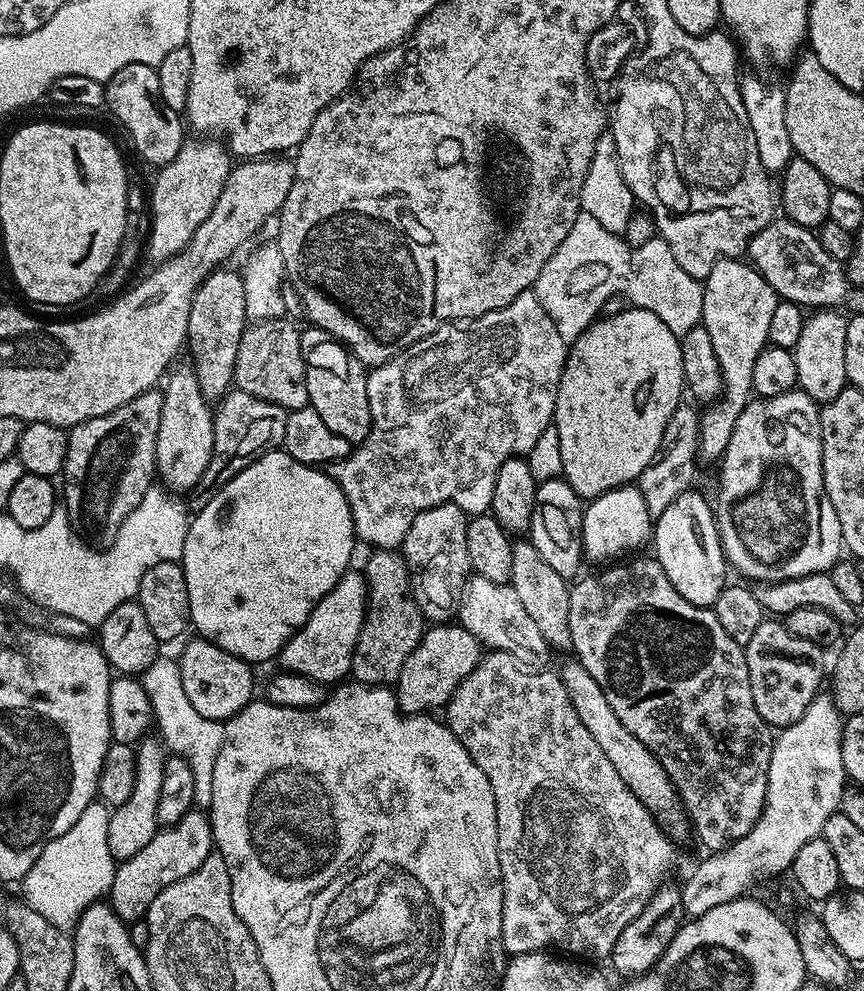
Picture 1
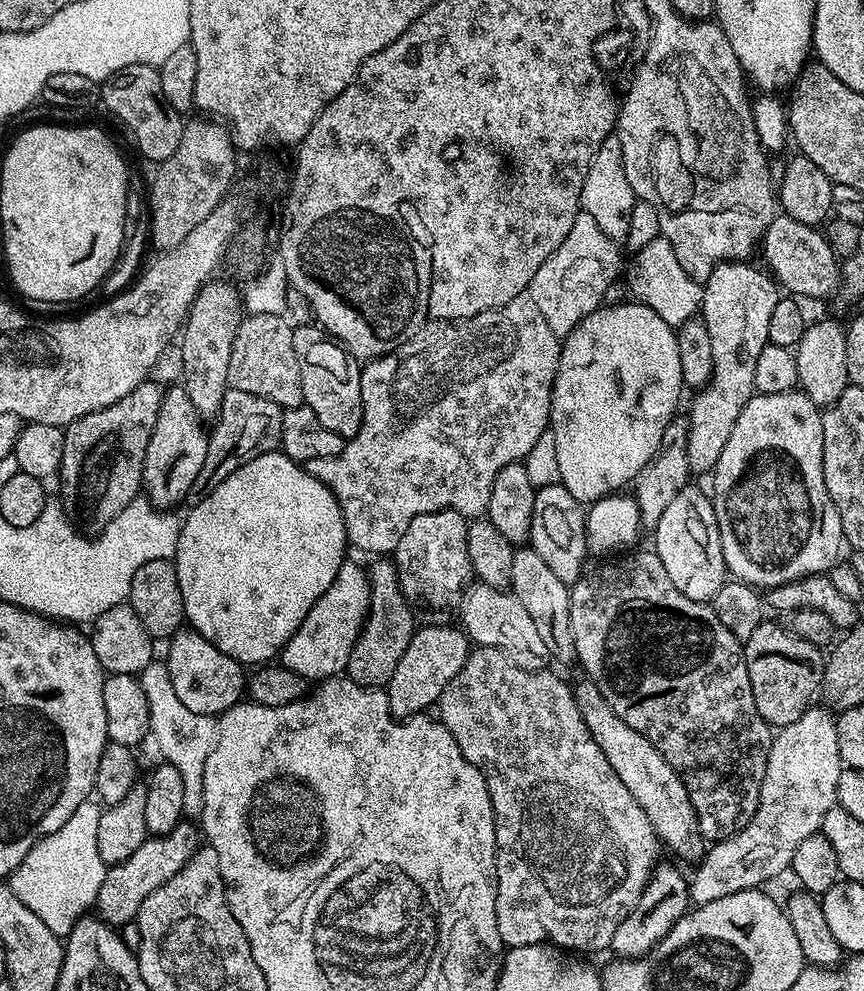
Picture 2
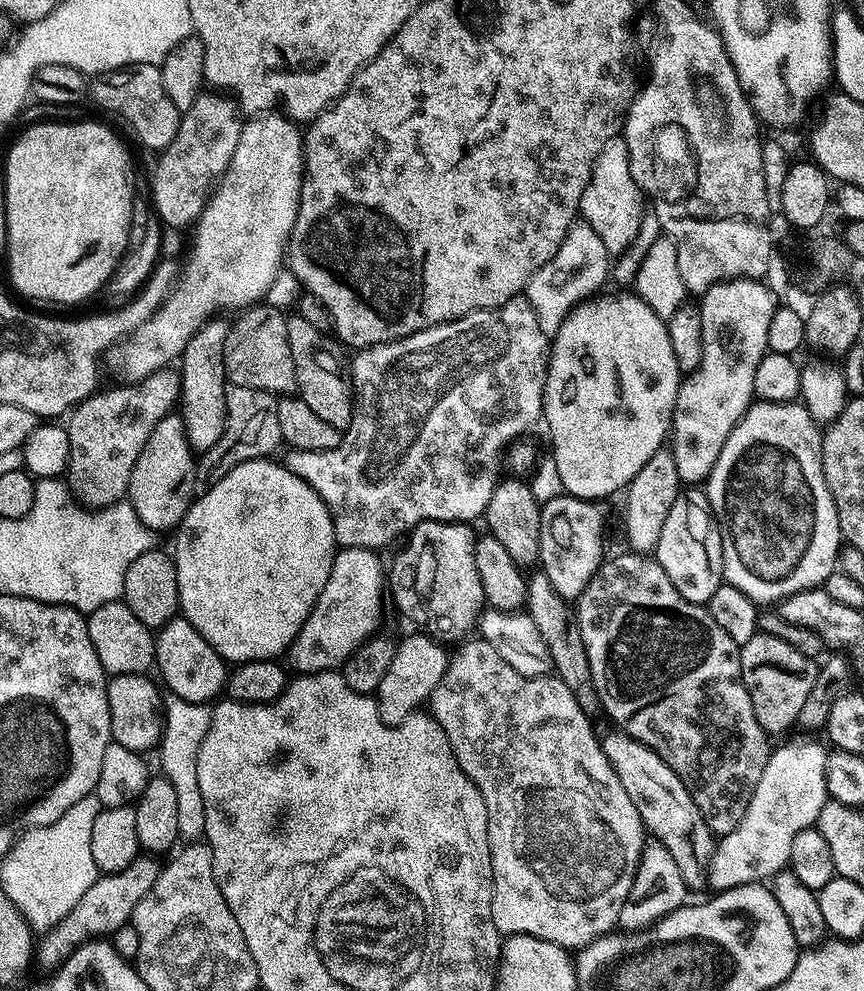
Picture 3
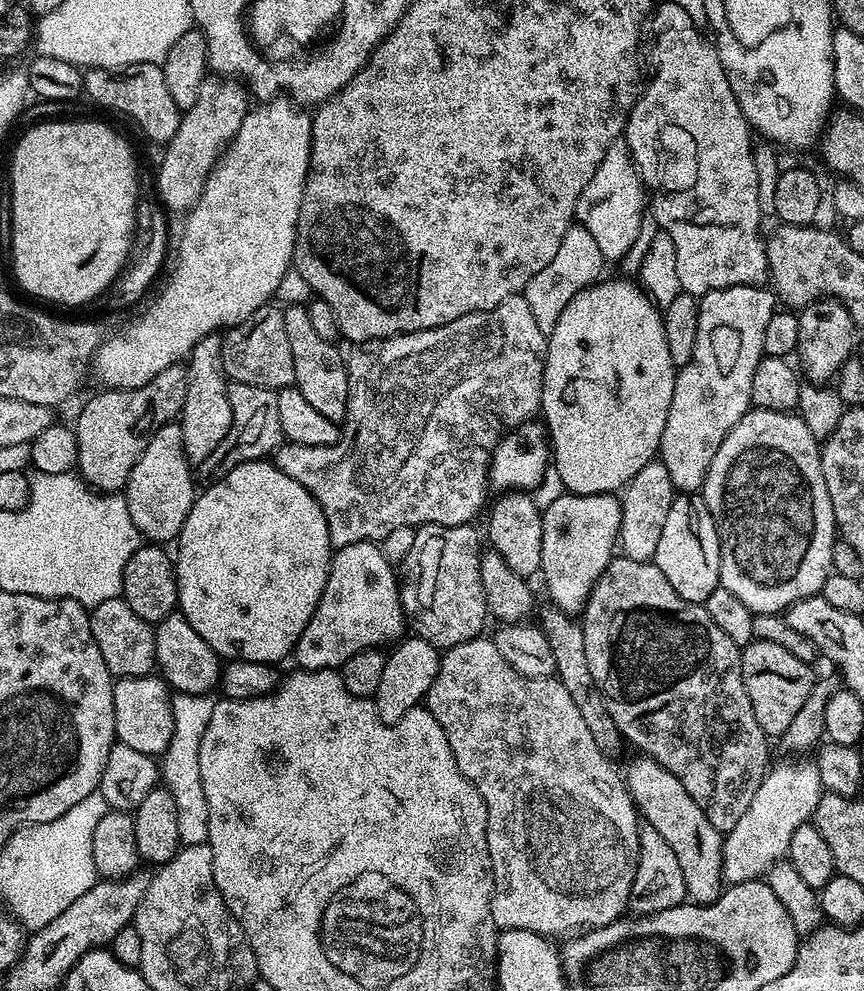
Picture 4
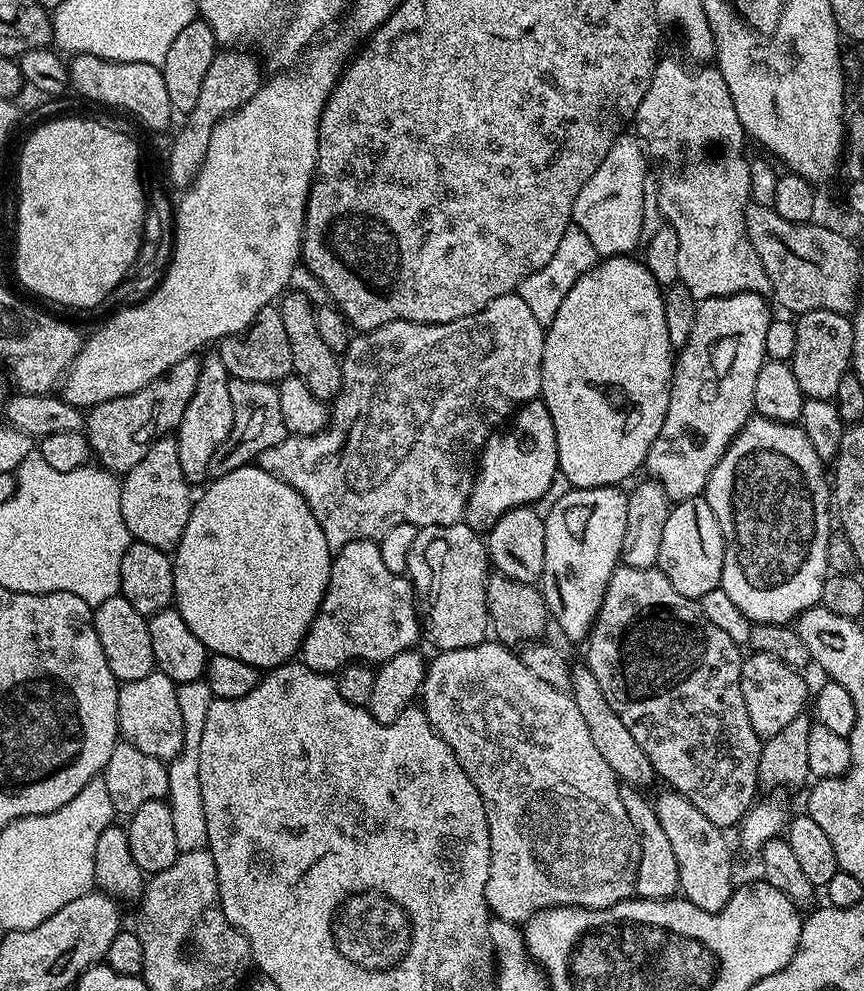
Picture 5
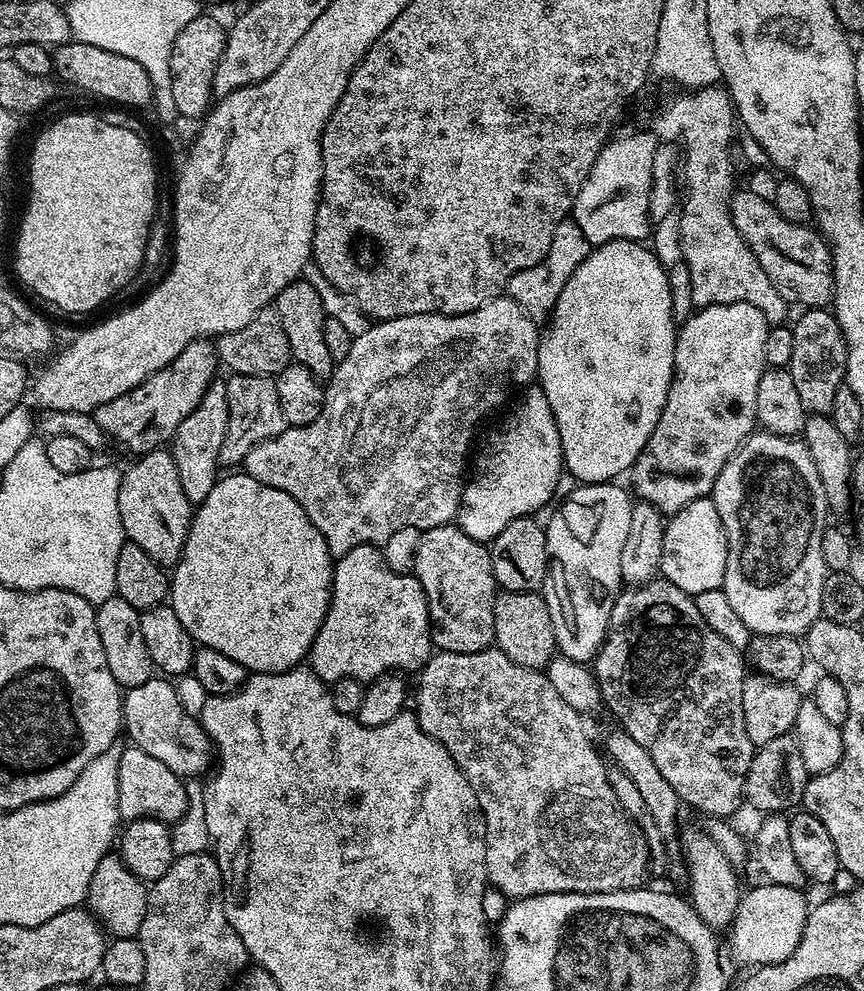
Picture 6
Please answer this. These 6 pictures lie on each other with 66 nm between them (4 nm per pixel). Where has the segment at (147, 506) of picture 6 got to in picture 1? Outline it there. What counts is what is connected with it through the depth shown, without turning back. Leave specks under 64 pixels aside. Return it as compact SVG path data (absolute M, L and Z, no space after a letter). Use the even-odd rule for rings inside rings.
M173 367L167 373L166 383L162 388L164 401L162 402L162 418L158 422L154 472L159 483L169 493L184 492L183 494L188 494L202 478L212 457L212 417L214 412L209 403L201 396L196 376L191 367L175 368Z

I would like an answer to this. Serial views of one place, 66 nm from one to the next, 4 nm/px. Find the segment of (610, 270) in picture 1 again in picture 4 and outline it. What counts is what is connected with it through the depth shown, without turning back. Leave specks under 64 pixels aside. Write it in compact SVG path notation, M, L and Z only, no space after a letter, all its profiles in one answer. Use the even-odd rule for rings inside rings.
M573 227L570 235L562 238L558 254L554 254L554 259L543 270L538 270L534 278L530 278L522 293L524 301L530 306L530 314L534 314L534 322L538 322L538 330L542 330L544 337L549 336L554 330L570 298L574 298L574 294L578 294L583 288L589 288L601 279L600 267L605 267L605 264L602 250L598 250L598 245L592 241L585 228Z

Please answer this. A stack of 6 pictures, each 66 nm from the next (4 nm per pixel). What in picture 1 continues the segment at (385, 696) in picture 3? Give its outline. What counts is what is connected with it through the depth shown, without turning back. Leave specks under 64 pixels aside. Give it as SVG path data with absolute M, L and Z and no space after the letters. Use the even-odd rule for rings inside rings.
M440 622L429 627L398 674L394 685L396 705L405 714L428 714L436 710L432 708L443 709L481 655L480 641L459 622Z

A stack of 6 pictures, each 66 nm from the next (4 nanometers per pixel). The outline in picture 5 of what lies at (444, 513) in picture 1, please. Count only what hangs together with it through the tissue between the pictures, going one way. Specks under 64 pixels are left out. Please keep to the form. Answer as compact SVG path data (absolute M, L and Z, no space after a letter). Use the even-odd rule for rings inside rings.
M463 522L459 524L447 524L446 526L429 526L429 528L419 529L415 533L417 536L412 540L412 549L408 552L408 572L407 579L412 581L412 587L417 597L422 598L422 632L433 644L433 649L445 652L446 650L462 650L470 646L478 646L485 643L490 636L490 621L488 619L488 607L486 606L486 586L490 575L490 561L488 558L488 546L482 539L481 533L475 532L468 524Z

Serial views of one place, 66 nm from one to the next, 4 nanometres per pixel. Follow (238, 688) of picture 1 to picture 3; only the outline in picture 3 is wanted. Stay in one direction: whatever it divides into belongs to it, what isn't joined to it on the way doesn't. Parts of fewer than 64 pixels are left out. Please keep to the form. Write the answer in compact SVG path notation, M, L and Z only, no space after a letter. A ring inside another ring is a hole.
M183 618L172 620L159 629L155 642L154 664L157 669L160 667L164 674L171 695L185 699L186 702L207 705L221 695L220 691L225 691L230 680L229 665L224 657L214 650L214 646L210 646L210 642L206 642L206 638L198 634L198 630L191 622Z

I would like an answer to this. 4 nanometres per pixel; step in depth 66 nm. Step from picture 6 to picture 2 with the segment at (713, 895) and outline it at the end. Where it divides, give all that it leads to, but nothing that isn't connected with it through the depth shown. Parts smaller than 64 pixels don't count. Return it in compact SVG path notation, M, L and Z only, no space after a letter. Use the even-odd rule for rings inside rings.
M583 683L574 688L576 705L582 714L582 722L586 722L594 742L598 742L598 750L606 754L606 762L614 766L614 774L622 778L622 786L634 794L634 802L638 802L646 818L650 818L650 826L654 826L656 839L661 845L667 851L669 848L674 855L689 860L689 865L699 864L704 859L706 841L698 826L698 814L690 802L686 786L680 781L680 775L670 767L666 758L662 758L662 754L658 754L656 747L646 737L626 726L626 722L614 714L610 702L602 698L596 684Z

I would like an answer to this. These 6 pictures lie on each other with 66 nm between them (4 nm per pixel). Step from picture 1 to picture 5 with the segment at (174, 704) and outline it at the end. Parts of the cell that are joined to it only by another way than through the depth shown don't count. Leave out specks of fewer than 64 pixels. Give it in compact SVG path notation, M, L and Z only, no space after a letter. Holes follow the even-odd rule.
M201 678L194 682L177 685L175 697L178 698L178 708L182 713L183 748L180 755L169 763L167 803L171 810L174 834L180 852L193 852L208 845L205 807L202 804L202 786L198 777L198 762L200 761L202 729L206 724L207 711L214 699L212 691Z

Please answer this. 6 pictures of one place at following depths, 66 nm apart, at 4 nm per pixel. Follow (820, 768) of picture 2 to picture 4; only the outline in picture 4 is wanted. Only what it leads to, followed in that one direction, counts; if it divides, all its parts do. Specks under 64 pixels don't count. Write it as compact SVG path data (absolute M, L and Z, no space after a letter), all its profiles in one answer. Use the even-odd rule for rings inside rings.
M814 762L773 763L758 786L758 794L754 794L754 802L750 802L746 814L742 814L738 826L734 826L734 830L724 836L721 877L729 885L759 880L774 865L781 863L787 857L794 830L813 819L821 795L820 775Z

